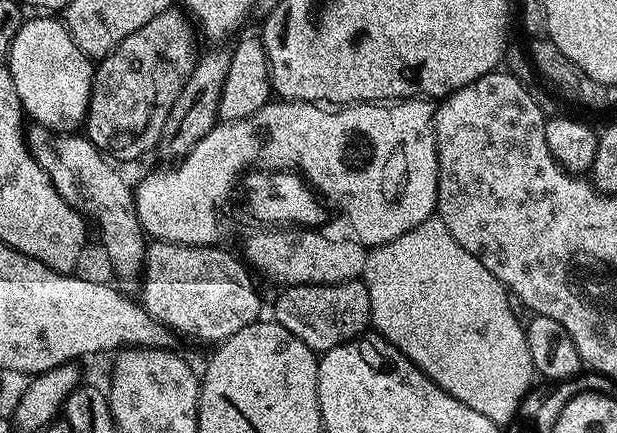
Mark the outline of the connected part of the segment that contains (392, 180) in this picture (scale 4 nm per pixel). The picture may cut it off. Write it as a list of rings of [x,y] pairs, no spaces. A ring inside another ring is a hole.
[[[276,98],[264,104],[262,110],[250,114],[250,118],[217,122],[210,130],[210,134],[206,134],[206,138],[202,138],[202,142],[198,142],[198,146],[194,146],[194,150],[190,150],[184,156],[179,157],[178,163],[175,166],[164,167],[168,168],[156,168],[153,172],[146,173],[145,176],[141,178],[140,185],[137,183],[134,188],[136,209],[138,210],[138,222],[143,226],[145,233],[147,233],[153,241],[165,240],[171,244],[219,245],[221,241],[223,241],[220,239],[224,236],[224,224],[216,217],[216,204],[224,204],[227,202],[228,195],[230,195],[235,188],[237,191],[238,181],[245,173],[249,170],[295,170],[321,197],[326,198],[326,196],[329,196],[329,198],[348,215],[348,224],[352,227],[351,235],[359,240],[361,244],[365,246],[385,244],[394,238],[402,238],[402,234],[414,230],[414,226],[418,226],[422,222],[433,219],[434,213],[436,212],[438,174],[440,171],[438,170],[438,150],[436,149],[434,104],[431,99],[422,98],[419,104],[404,104],[403,107],[397,109],[358,108],[356,111],[329,115],[325,112],[319,112],[314,108],[305,107],[303,100],[281,100]]]

